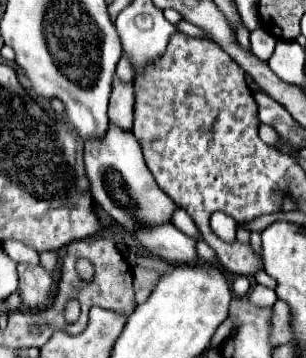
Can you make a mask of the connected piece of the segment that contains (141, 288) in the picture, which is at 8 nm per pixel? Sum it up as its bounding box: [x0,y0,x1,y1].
[132,267,161,304]

